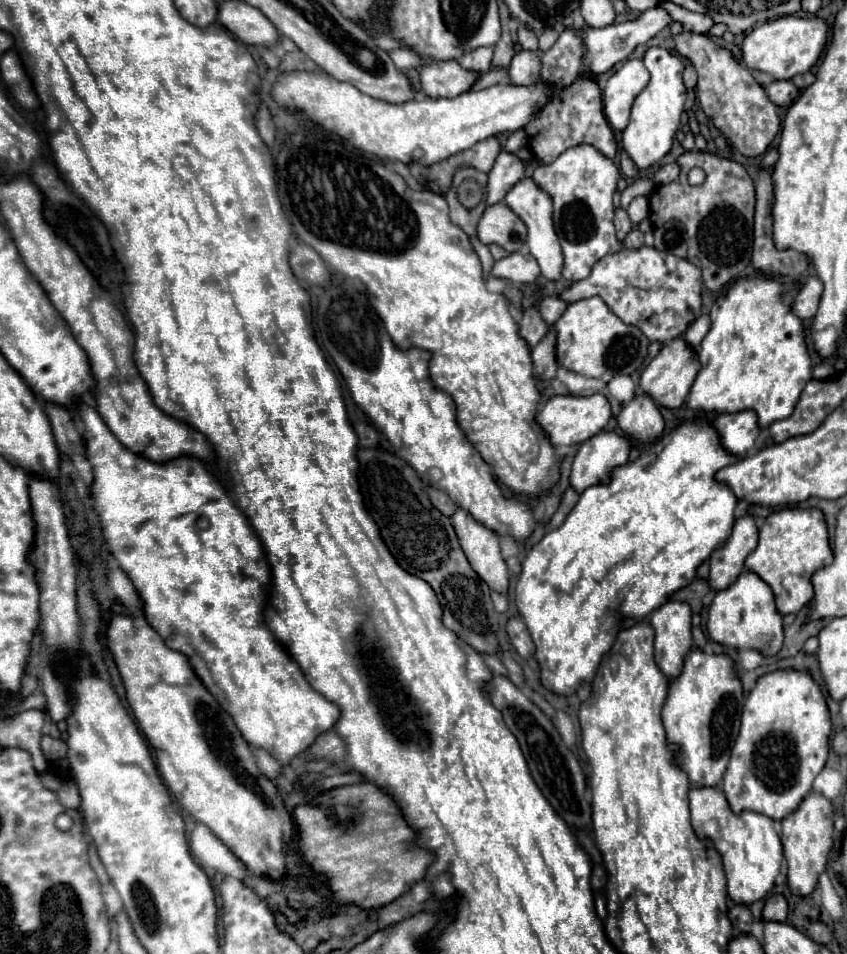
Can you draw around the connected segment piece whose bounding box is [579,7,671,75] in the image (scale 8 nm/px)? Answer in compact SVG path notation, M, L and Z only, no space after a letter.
M653 7L653 9L647 9L639 19L635 21L625 21L625 23L619 23L619 25L609 25L609 27L603 27L603 29L591 29L591 27L585 27L583 31L579 31L579 35L585 39L585 45L587 45L587 51L583 55L583 65L585 69L591 69L593 73L601 75L605 71L609 71L615 63L623 61L637 45L641 43L647 43L651 37L655 37L661 29L665 29L667 25L671 25L671 15L669 11L665 11L663 7Z

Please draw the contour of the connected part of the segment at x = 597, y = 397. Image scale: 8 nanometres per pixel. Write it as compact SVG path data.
M595 393L589 397L557 395L557 397L551 397L547 401L547 405L537 415L539 425L549 433L549 441L555 447L583 443L583 441L591 439L595 433L599 433L607 425L609 419L611 419L611 407L609 407L609 401L603 393Z

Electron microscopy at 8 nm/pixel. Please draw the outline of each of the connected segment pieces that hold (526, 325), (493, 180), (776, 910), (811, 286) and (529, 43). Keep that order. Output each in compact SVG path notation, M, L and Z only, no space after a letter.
M533 303L533 307L529 307L523 313L523 319L519 323L521 337L527 339L529 347L533 347L533 345L537 345L543 339L543 335L547 333L547 329L549 329L547 323L543 323L543 319L539 319L539 315L535 315L535 303Z
M501 151L499 157L495 159L493 169L489 171L489 183L487 183L487 203L499 203L505 193L519 181L525 177L525 161L521 161L515 153L509 151Z
M775 893L767 899L763 909L765 921L787 921L787 901L781 893Z
M803 275L803 279L797 279L797 281L803 283L803 287L797 293L793 313L799 319L813 319L815 311L819 307L821 293L823 293L823 283L819 283L817 275Z
M519 23L517 37L519 37L519 43L523 45L523 49L529 49L529 51L539 51L539 45L537 45L537 35L535 35L529 27L523 27L523 23Z

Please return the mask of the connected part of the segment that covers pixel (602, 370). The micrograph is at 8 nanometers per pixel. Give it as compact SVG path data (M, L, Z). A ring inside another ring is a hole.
M599 297L571 303L555 323L555 329L559 365L603 381L609 381L617 373L631 375L637 371L643 365L649 347L649 339L639 331L639 327L623 323Z

